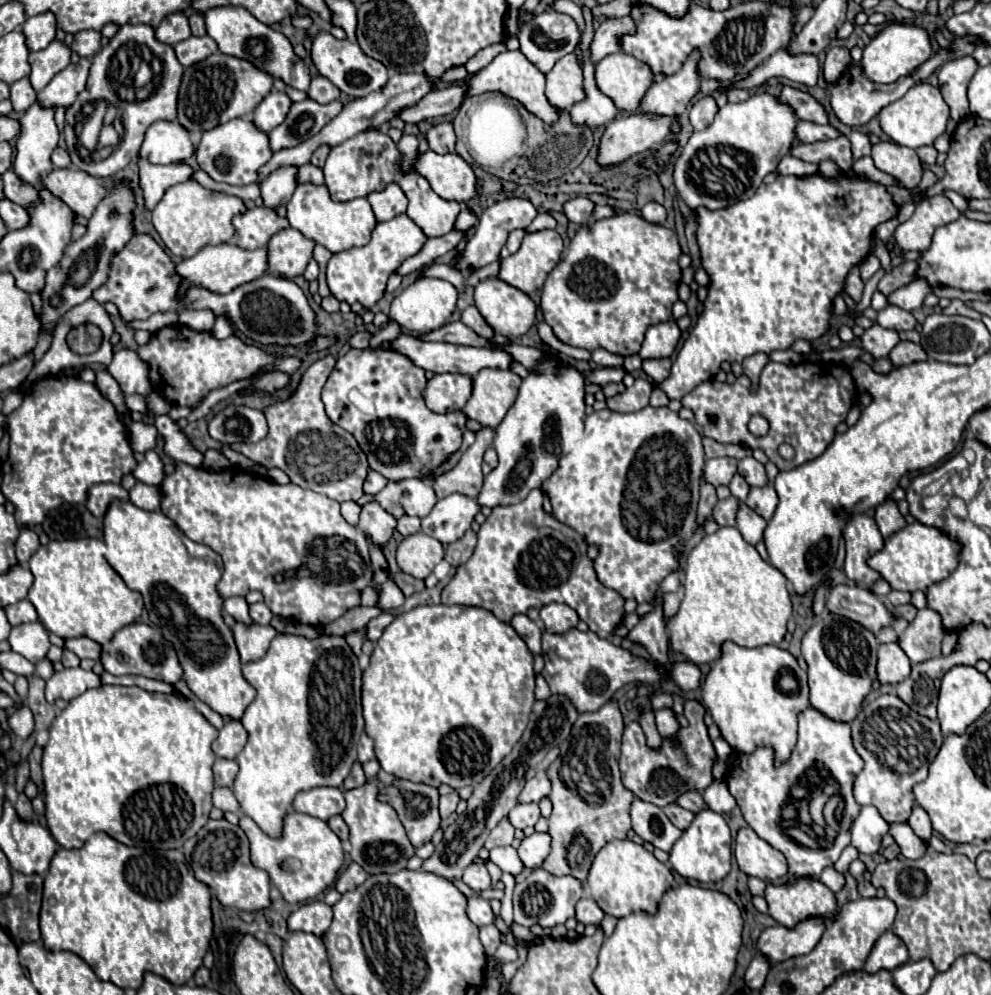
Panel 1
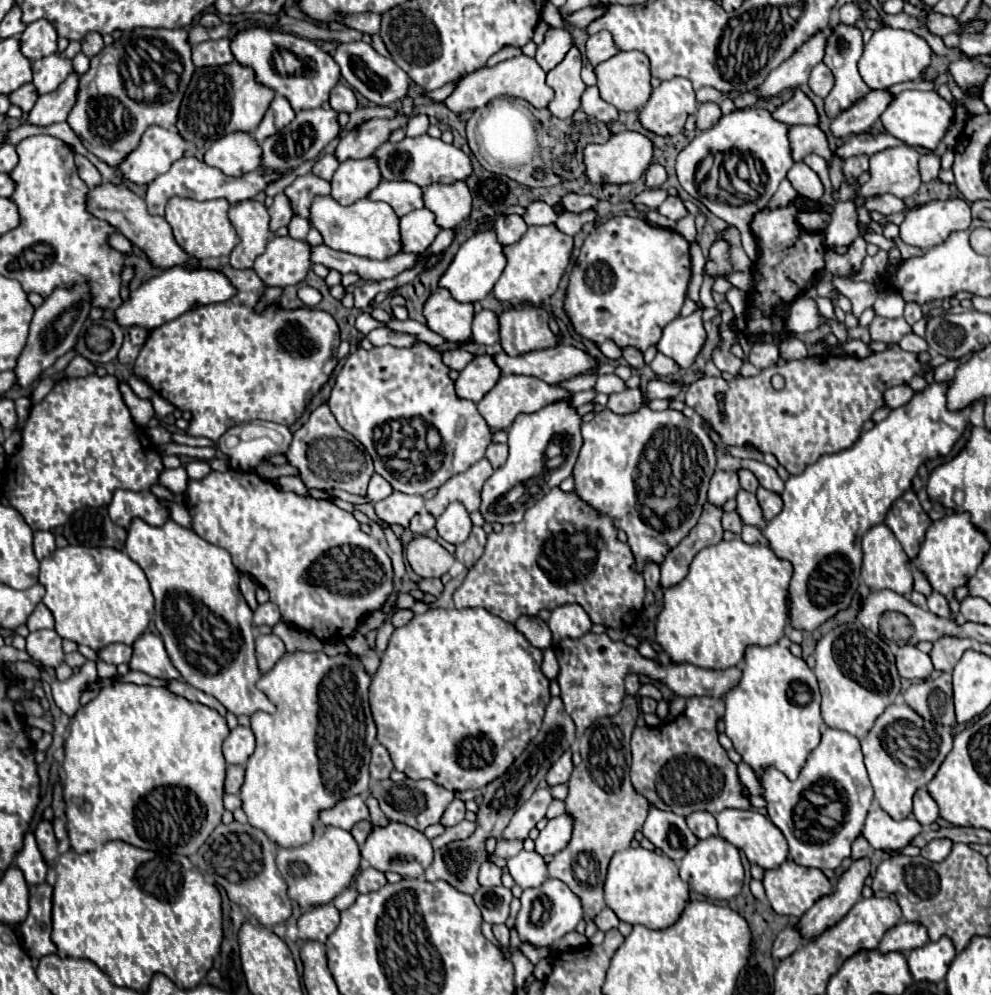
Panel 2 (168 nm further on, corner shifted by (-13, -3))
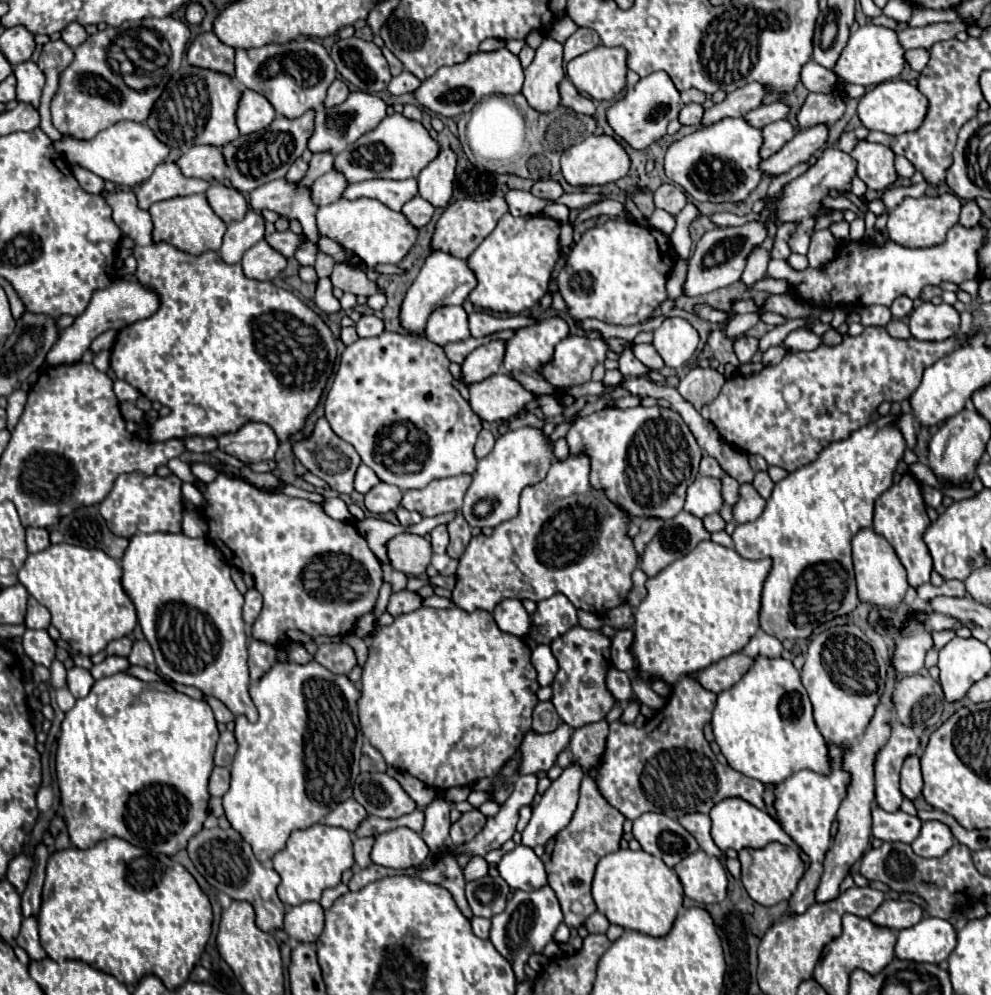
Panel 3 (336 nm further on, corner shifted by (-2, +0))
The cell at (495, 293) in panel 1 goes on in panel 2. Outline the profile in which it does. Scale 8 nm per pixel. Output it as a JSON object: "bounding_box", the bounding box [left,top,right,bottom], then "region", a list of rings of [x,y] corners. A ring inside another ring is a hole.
{"bounding_box":[499,306,561,356],"region":[[[519,306],[499,314],[501,348],[509,356],[523,356],[533,350],[555,348],[561,336],[549,328],[549,314],[541,308]]]}

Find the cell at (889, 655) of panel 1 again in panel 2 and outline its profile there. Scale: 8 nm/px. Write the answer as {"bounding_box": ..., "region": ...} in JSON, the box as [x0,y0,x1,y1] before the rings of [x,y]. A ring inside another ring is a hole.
{"bounding_box":[895,644,933,680],"region":[[[905,644],[897,650],[895,654],[897,660],[897,670],[903,678],[909,680],[925,680],[933,672],[933,664],[929,654],[923,654],[911,644]]]}

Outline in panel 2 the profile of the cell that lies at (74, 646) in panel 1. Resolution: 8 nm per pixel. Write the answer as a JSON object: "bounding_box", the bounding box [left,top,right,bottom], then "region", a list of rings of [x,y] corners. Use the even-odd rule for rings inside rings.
{"bounding_box":[99,644,133,664],"region":[[[109,644],[107,648],[99,650],[99,658],[107,664],[123,664],[123,662],[129,662],[129,656],[133,654],[133,648],[127,646],[127,644]]]}

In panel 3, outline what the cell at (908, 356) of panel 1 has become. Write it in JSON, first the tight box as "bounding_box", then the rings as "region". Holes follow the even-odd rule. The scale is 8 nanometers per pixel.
{"bounding_box":[886,319,912,339],"region":[[[892,319],[890,325],[886,325],[886,331],[888,331],[892,337],[896,337],[896,339],[910,339],[910,337],[912,337],[908,325],[902,323],[902,321],[896,321],[896,319]]]}

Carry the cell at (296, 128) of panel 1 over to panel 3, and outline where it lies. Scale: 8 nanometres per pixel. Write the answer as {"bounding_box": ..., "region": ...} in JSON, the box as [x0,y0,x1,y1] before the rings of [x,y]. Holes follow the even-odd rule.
{"bounding_box":[224,109,316,193],"region":[[[310,109],[302,117],[288,119],[282,115],[276,115],[276,119],[270,123],[268,129],[254,133],[254,135],[242,135],[234,139],[232,143],[224,145],[224,157],[230,173],[232,185],[242,193],[242,189],[258,189],[274,179],[280,179],[286,175],[290,165],[306,151],[308,139],[314,133],[314,115],[316,111]]]}

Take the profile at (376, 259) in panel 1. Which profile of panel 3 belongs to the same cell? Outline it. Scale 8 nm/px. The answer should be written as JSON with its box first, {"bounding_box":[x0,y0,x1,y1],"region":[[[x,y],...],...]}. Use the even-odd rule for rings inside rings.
{"bounding_box":[402,195,434,229],"region":[[[416,195],[414,199],[410,199],[410,201],[402,207],[402,213],[406,215],[406,219],[410,221],[412,227],[422,229],[424,225],[430,223],[430,219],[432,219],[432,215],[434,215],[434,207],[432,207],[428,201],[424,201],[420,195]]]}

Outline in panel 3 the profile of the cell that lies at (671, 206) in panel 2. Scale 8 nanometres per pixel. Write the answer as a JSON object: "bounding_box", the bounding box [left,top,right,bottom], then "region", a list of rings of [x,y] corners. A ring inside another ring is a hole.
{"bounding_box":[654,185,688,215],"region":[[[660,185],[654,191],[654,205],[656,205],[656,209],[664,209],[670,215],[680,213],[686,203],[688,203],[686,195],[682,193],[682,189],[678,189],[678,185]]]}

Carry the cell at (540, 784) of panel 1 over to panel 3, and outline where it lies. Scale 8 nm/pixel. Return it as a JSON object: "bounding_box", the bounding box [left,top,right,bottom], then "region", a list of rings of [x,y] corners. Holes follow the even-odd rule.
{"bounding_box":[520,725,572,773],"region":[[[560,725],[554,733],[544,733],[538,737],[538,733],[530,731],[520,749],[526,753],[526,761],[522,761],[522,773],[538,773],[538,771],[548,771],[556,759],[558,753],[566,749],[568,741],[572,737],[572,729],[568,725]]]}

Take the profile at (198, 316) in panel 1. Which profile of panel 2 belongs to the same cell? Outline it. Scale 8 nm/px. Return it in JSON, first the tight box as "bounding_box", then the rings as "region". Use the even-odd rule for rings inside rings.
{"bounding_box":[255,236,311,286],"region":[[[273,236],[265,252],[255,260],[255,272],[265,286],[291,286],[303,282],[311,268],[309,244],[291,236]]]}

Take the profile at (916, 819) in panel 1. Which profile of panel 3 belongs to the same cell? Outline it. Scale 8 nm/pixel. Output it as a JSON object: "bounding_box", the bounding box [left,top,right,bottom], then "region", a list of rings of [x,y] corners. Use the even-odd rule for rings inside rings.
{"bounding_box":[900,757,924,801],"region":[[[908,757],[900,773],[900,791],[906,799],[914,801],[918,795],[922,795],[922,787],[924,787],[924,781],[920,773],[920,761],[918,757]]]}

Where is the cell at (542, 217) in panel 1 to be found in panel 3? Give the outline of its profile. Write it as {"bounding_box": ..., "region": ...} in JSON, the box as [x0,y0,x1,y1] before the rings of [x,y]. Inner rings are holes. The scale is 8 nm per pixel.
{"bounding_box":[544,203,568,223],"region":[[[552,203],[552,205],[548,205],[546,209],[544,209],[544,215],[548,215],[548,217],[552,217],[556,223],[568,223],[568,207],[564,207],[564,205],[560,205],[560,203]]]}

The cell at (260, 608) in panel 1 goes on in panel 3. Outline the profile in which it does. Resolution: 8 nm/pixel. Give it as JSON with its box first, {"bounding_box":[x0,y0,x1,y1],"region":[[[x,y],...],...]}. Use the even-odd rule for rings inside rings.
{"bounding_box":[242,589,262,623],"region":[[[248,589],[248,593],[244,595],[244,609],[242,609],[242,617],[246,623],[252,623],[262,611],[262,595],[256,589]]]}

